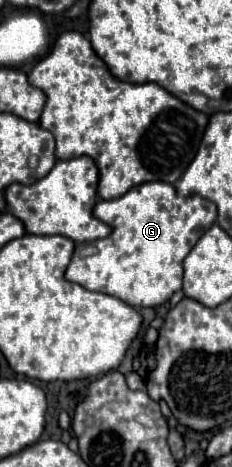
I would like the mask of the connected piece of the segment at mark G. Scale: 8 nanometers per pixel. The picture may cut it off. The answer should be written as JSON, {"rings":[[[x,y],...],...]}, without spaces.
{"rings":[[[144,182],[134,186],[124,196],[114,200],[100,200],[92,214],[112,228],[110,236],[104,240],[94,240],[88,244],[78,244],[70,266],[64,274],[68,282],[76,282],[94,292],[106,292],[110,296],[120,298],[122,302],[138,308],[138,306],[160,306],[170,296],[182,288],[182,262],[200,236],[216,222],[216,204],[208,202],[202,196],[180,198],[172,184],[168,182]]]}

